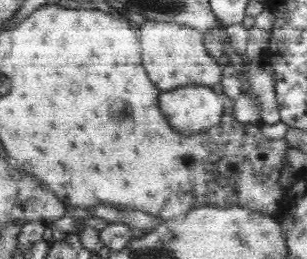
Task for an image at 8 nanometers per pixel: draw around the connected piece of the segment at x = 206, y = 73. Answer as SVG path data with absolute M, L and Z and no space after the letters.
M146 20L138 29L142 63L148 77L161 91L172 91L186 85L216 85L222 81L220 63L208 55L204 33L177 23Z

